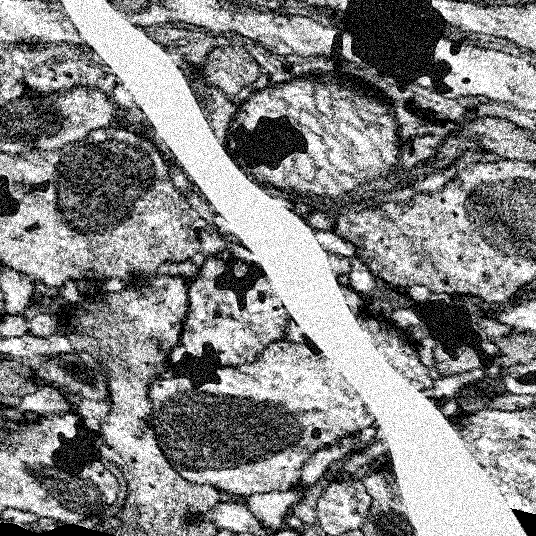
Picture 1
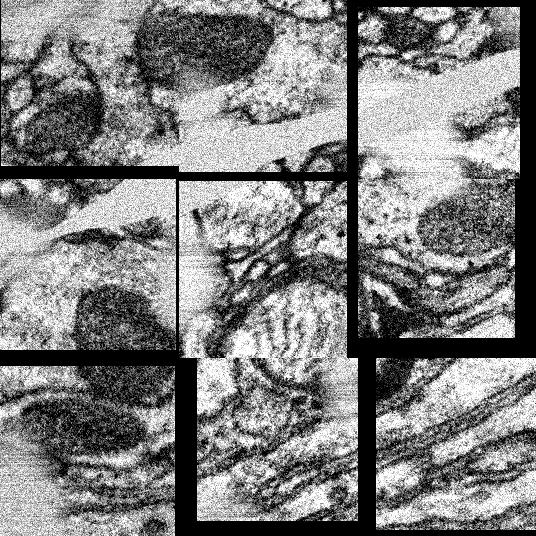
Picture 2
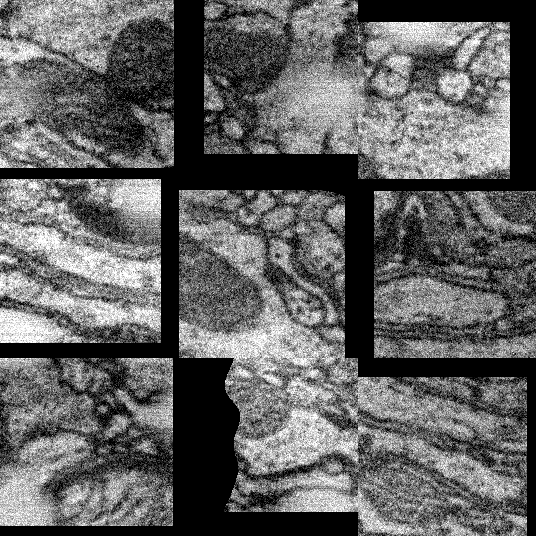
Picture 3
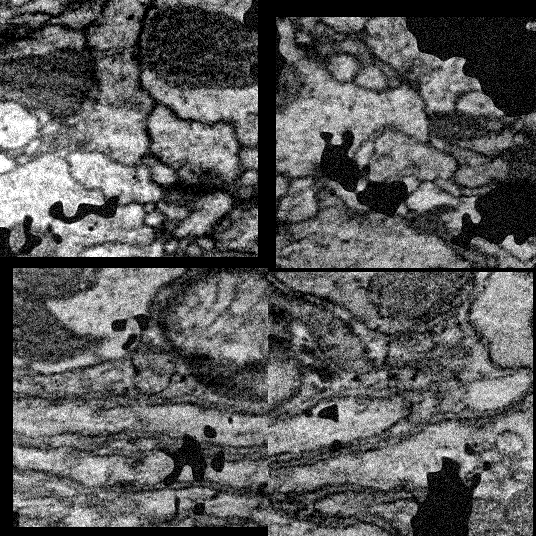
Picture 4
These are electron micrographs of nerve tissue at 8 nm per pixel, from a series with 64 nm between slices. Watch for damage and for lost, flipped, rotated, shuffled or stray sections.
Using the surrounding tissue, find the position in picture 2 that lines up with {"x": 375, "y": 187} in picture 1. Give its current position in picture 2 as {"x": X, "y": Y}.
{"x": 341, "y": 274}

